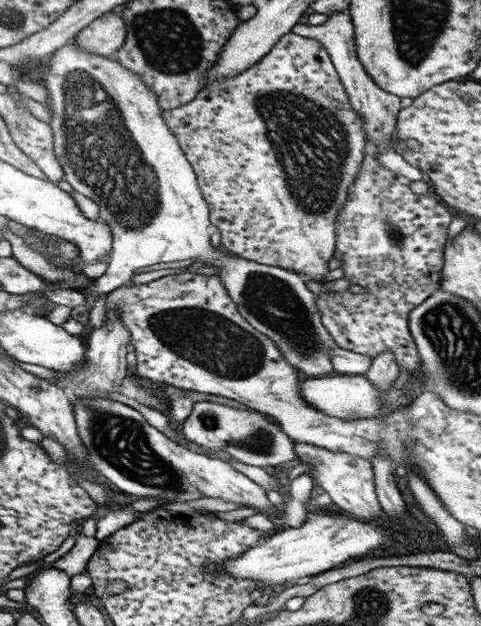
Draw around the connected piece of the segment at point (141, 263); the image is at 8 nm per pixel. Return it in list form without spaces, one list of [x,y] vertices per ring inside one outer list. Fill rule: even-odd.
[[[69,39],[65,45],[51,53],[43,85],[51,109],[49,125],[53,136],[53,153],[63,170],[64,180],[75,192],[88,197],[97,205],[98,219],[107,224],[111,231],[109,265],[105,273],[94,280],[95,283],[90,287],[92,290],[83,293],[85,303],[72,307],[68,315],[83,325],[84,339],[90,330],[87,315],[97,295],[109,293],[126,283],[139,268],[191,259],[205,264],[206,267],[217,269],[216,277],[223,283],[222,286],[235,304],[237,313],[255,331],[271,339],[291,367],[299,369],[309,377],[334,374],[328,355],[336,347],[335,343],[321,323],[315,303],[316,295],[307,289],[299,275],[279,267],[257,264],[210,247],[207,204],[200,194],[194,171],[185,159],[175,136],[164,124],[156,95],[144,86],[138,75],[108,56],[78,49],[78,45]]]

